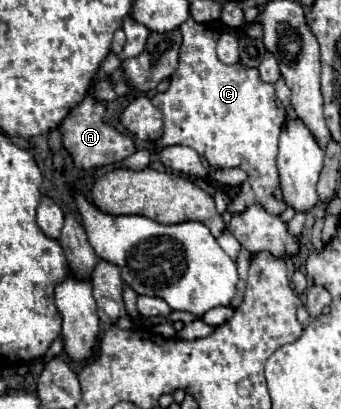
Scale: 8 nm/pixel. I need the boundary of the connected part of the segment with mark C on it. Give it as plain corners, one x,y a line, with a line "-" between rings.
187,20
181,24
183,32
183,44
179,54
179,68
171,76
171,86
163,94
153,96
153,104
163,112
163,136
155,142
155,150
163,150
167,146
189,146
193,148
201,158
205,158
213,168
241,168
247,172
247,180
239,186
237,198
229,202
227,210
231,214
241,214
245,208
257,204
265,208
269,214
277,216
285,210
285,204
281,204
275,198
275,188
279,186
277,176
277,142
281,134
281,126
285,122
285,110
281,102
275,96
275,88
271,84
263,84
259,80
257,68
245,68
243,64
227,66
219,62
215,54
215,40
207,26

